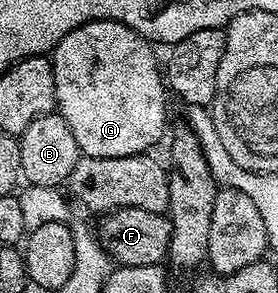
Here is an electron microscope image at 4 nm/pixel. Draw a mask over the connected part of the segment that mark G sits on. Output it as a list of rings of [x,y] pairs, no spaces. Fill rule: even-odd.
[[[107,19],[88,21],[76,29],[72,29],[72,33],[68,33],[68,37],[64,37],[55,45],[52,52],[52,62],[54,64],[54,80],[56,81],[56,111],[57,114],[64,117],[64,121],[68,121],[68,129],[72,129],[72,137],[76,137],[76,145],[82,155],[87,155],[88,157],[128,157],[129,155],[140,155],[149,152],[151,150],[150,146],[162,134],[162,138],[167,134],[166,95],[168,96],[168,88],[164,82],[163,72],[160,70],[160,59],[154,56],[153,50],[155,51],[155,48],[150,40],[143,37],[143,35],[128,29],[128,25],[124,25],[120,21],[108,21]]]

